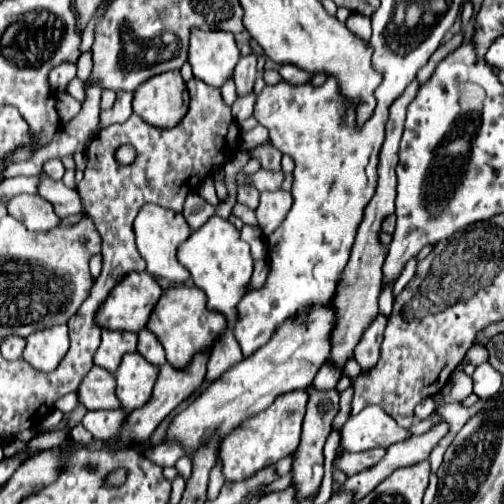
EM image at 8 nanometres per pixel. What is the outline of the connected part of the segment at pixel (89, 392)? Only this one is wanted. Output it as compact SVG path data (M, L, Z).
M91 367L83 383L79 383L79 405L85 409L119 409L119 399L115 397L115 377L101 367Z

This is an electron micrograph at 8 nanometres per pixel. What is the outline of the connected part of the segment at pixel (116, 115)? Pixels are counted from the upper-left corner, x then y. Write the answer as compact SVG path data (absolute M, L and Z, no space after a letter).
M117 91L117 101L109 111L101 111L99 117L99 129L115 125L115 123L125 123L131 117L131 99L133 93L125 93L125 91Z

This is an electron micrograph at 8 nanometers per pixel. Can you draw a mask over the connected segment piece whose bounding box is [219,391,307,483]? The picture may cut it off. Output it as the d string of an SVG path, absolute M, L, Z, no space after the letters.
M291 391L287 395L279 395L259 415L253 419L247 419L245 423L239 425L231 435L225 437L221 443L221 463L223 463L223 477L229 483L235 481L245 481L253 473L277 463L295 447L299 447L299 437L301 437L301 421L305 417L305 405L307 405L307 391Z

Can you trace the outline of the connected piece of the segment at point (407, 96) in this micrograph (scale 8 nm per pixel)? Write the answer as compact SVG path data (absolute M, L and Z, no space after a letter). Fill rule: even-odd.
M413 81L403 95L399 95L399 99L395 99L395 103L389 107L389 119L387 119L387 127L385 127L385 141L379 153L379 167L377 167L377 189L375 195L371 197L371 201L365 207L365 215L363 221L359 225L355 243L353 243L353 251L351 251L351 259L341 275L343 283L339 283L337 287L337 297L333 303L335 309L335 327L331 331L331 355L327 357L327 363L331 363L331 359L335 359L335 363L339 363L339 367L345 367L349 359L353 359L353 349L355 343L359 343L363 331L369 327L371 319L375 319L377 315L377 297L381 291L381 265L385 261L387 255L387 247L381 245L379 241L379 233L381 233L381 223L387 215L391 215L395 211L395 197L397 197L397 175L395 175L395 167L399 163L397 157L397 149L399 149L399 141L403 135L403 121L405 121L405 111L407 105L415 99L419 89L419 83Z

